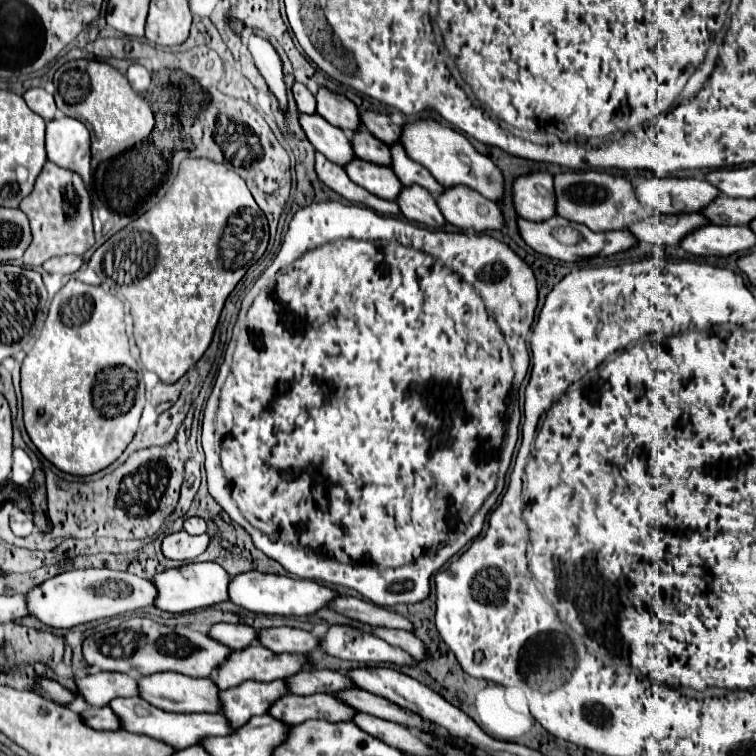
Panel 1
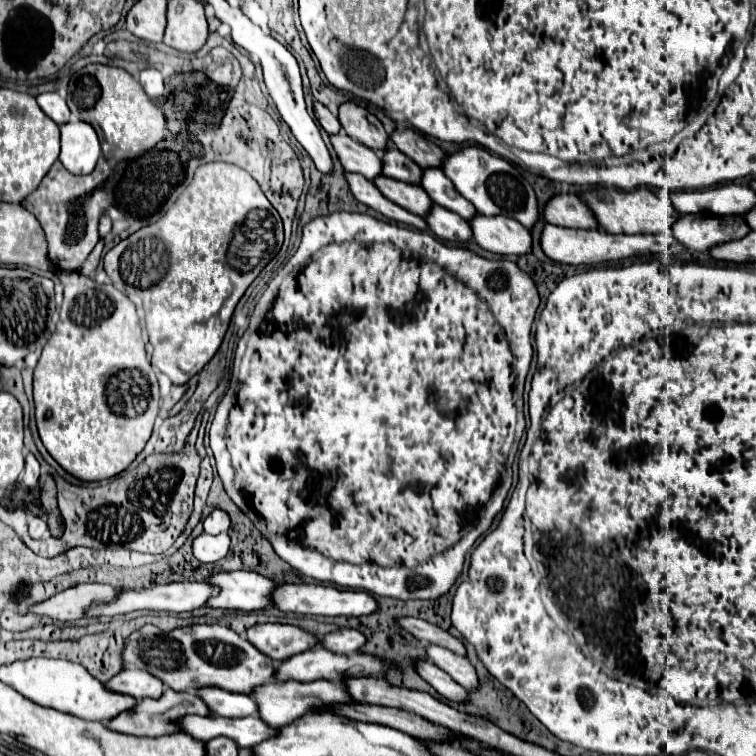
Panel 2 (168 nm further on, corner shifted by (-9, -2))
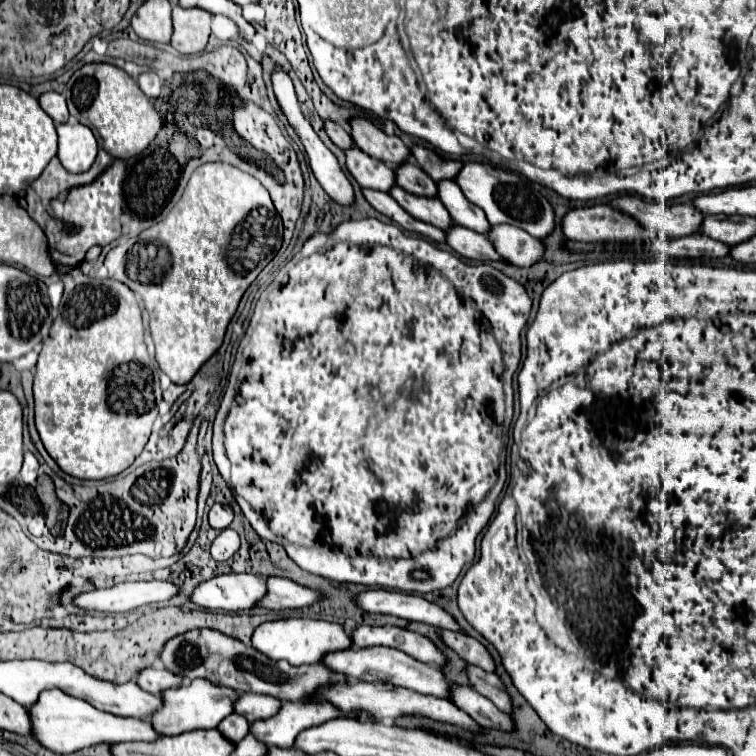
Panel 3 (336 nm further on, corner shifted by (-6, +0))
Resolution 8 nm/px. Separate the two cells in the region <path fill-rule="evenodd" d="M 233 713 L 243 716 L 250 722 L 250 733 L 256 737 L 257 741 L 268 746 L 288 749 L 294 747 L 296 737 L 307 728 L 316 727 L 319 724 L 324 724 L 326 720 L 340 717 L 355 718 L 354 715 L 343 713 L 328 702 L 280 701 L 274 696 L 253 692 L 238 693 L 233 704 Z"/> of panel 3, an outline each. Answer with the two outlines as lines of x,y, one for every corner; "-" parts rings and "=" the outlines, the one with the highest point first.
253,692
238,693
233,704
233,713
239,714
250,723
275,716
281,709
282,701
274,696
=
282,701
281,709
275,716
251,722
249,729
257,741
278,748
292,748
296,737
307,728
324,724
326,720
340,717
355,718
341,712
328,702

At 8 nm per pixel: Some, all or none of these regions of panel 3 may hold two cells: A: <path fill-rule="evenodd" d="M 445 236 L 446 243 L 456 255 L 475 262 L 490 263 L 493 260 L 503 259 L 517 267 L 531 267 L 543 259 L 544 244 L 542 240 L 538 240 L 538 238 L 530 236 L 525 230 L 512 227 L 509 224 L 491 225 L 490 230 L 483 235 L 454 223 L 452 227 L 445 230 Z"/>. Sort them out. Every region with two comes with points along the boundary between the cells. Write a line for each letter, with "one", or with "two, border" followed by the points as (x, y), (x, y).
A: two, border (483, 235), (492, 246), (502, 258)

